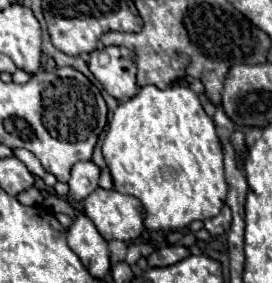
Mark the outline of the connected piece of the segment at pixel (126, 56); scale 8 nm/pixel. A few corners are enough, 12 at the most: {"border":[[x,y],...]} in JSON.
{"border":[[127,48],[91,52],[89,70],[119,102],[139,92]]}

